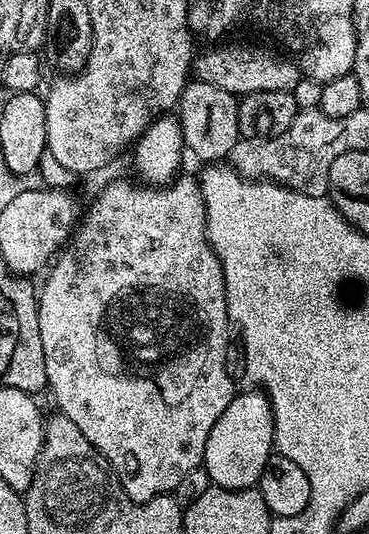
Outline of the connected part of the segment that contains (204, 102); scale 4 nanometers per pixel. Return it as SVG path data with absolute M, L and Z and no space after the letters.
M198 80L188 81L179 97L177 117L182 128L183 145L186 153L200 158L203 164L219 164L230 159L233 144L240 140L239 98L217 84L205 84Z

